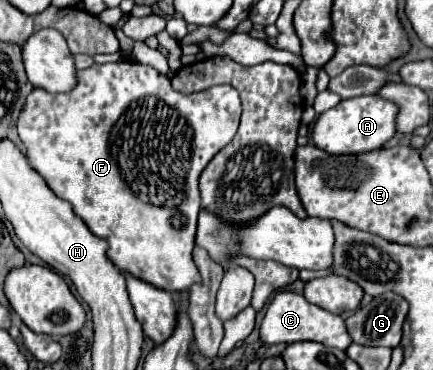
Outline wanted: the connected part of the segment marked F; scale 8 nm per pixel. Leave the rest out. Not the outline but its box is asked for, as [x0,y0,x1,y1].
[18,61,240,291]

